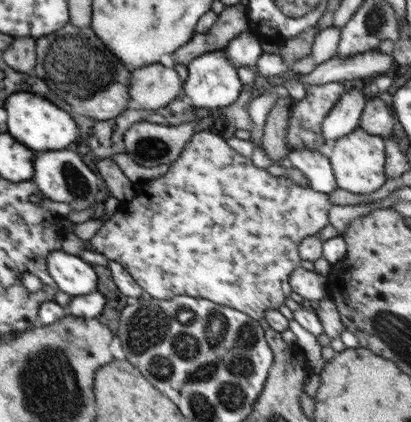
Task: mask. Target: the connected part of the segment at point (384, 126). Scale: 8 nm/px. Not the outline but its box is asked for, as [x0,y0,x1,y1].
[360,95,395,139]

